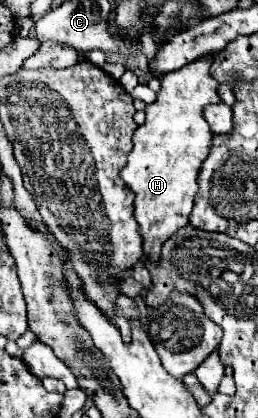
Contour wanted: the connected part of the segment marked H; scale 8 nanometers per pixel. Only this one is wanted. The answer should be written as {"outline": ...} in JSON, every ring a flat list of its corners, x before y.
{"outline":[[204,55,204,59,196,59,162,77,158,97,146,107,146,123,136,129,132,137,134,149,120,173,128,189,136,195,134,215,144,237,144,255,154,263,160,257,162,243,190,219,194,195,198,193,198,171,214,139,202,115,206,105,222,103,218,81,210,75,210,59,214,55]]}

